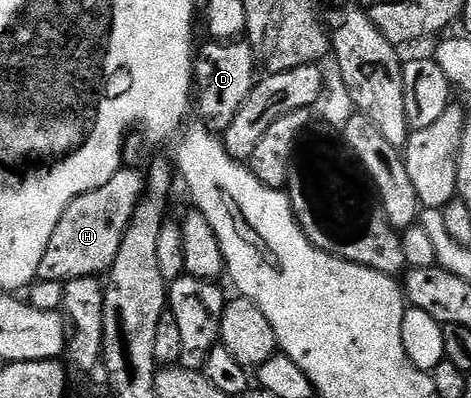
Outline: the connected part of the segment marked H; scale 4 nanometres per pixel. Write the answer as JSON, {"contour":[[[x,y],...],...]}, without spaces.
{"contour":[[[122,168],[103,184],[103,188],[95,188],[76,198],[67,212],[63,212],[59,224],[55,224],[55,232],[51,232],[51,244],[47,244],[47,252],[43,252],[37,278],[64,284],[76,278],[95,278],[108,272],[115,256],[119,256],[119,244],[123,244],[125,230],[144,192],[145,174]]]}

